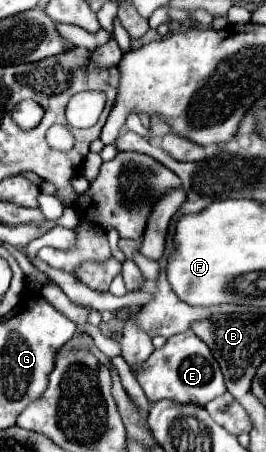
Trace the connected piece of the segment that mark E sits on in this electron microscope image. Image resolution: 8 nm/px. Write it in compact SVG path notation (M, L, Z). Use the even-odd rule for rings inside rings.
M183 332L183 334L171 336L167 340L167 344L161 350L155 350L147 358L147 362L139 364L133 370L133 374L151 402L169 398L169 400L175 400L181 404L205 406L209 400L213 400L225 392L223 374L221 374L217 360L213 358L207 344L203 340L199 340L193 332Z

